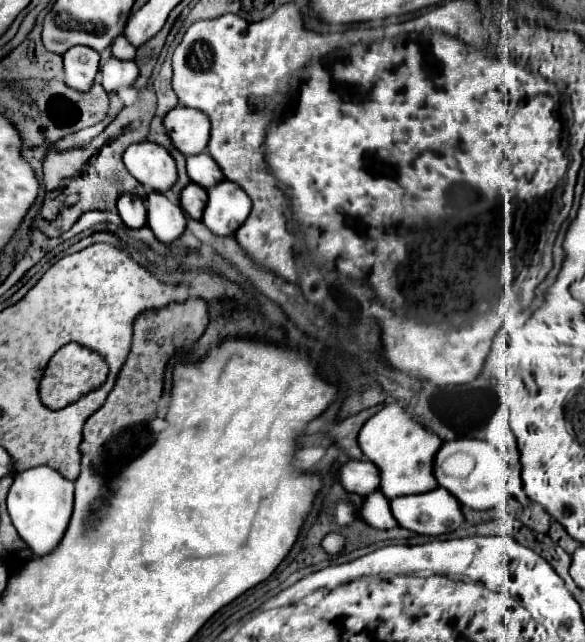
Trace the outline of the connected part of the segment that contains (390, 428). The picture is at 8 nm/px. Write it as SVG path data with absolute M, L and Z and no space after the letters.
M385 405L377 411L359 433L359 447L363 455L381 471L381 491L387 499L401 495L417 495L433 491L437 485L433 475L433 459L443 441L435 433L427 433L403 405Z

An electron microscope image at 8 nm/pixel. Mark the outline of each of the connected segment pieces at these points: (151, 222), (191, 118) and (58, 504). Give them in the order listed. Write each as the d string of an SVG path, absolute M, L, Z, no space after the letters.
M163 193L147 195L147 225L163 243L175 241L185 231L183 209Z
M179 105L165 115L165 129L183 155L203 153L209 143L209 117L203 111Z
M33 467L15 475L7 495L7 509L11 521L35 555L45 555L55 549L69 525L73 511L73 481L67 481L51 467Z

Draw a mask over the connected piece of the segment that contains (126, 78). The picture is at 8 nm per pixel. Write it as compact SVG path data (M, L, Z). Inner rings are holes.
M109 59L101 67L101 85L107 93L117 91L117 87L129 87L135 83L139 75L139 69L135 61L121 61L121 59Z

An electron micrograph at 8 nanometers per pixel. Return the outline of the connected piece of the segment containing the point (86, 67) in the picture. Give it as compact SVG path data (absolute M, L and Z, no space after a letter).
M71 47L63 53L65 83L73 89L87 91L95 83L99 71L99 53L91 47Z

